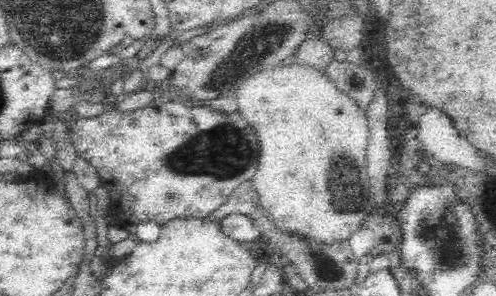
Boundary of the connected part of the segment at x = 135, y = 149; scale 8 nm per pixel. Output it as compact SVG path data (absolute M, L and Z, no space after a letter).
M171 100L156 108L147 106L131 112L114 107L100 116L79 119L70 128L74 156L96 170L100 186L109 196L106 213L124 228L145 220L155 220L163 227L175 218L203 218L218 210L239 185L252 180L257 170L259 143L253 132L236 111L225 114L209 107L190 107Z

